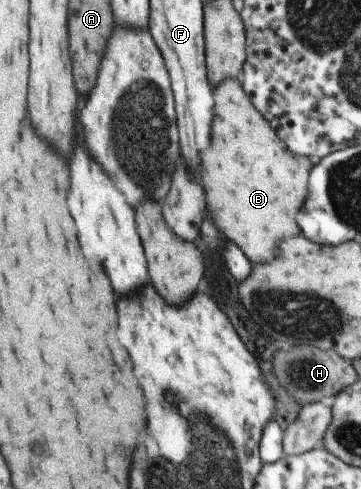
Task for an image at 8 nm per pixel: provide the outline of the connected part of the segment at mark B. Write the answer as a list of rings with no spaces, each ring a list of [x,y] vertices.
[[[231,77],[217,85],[214,94],[214,110],[217,118],[213,118],[213,142],[201,154],[199,178],[201,186],[205,186],[205,194],[209,194],[209,214],[217,218],[217,226],[225,230],[225,238],[241,246],[241,252],[249,262],[267,262],[277,256],[277,246],[281,238],[297,236],[299,228],[295,226],[295,212],[301,208],[306,198],[307,176],[311,161],[306,156],[290,151],[286,144],[277,138],[271,125],[260,111],[255,110],[249,97],[243,92],[240,78]]]

